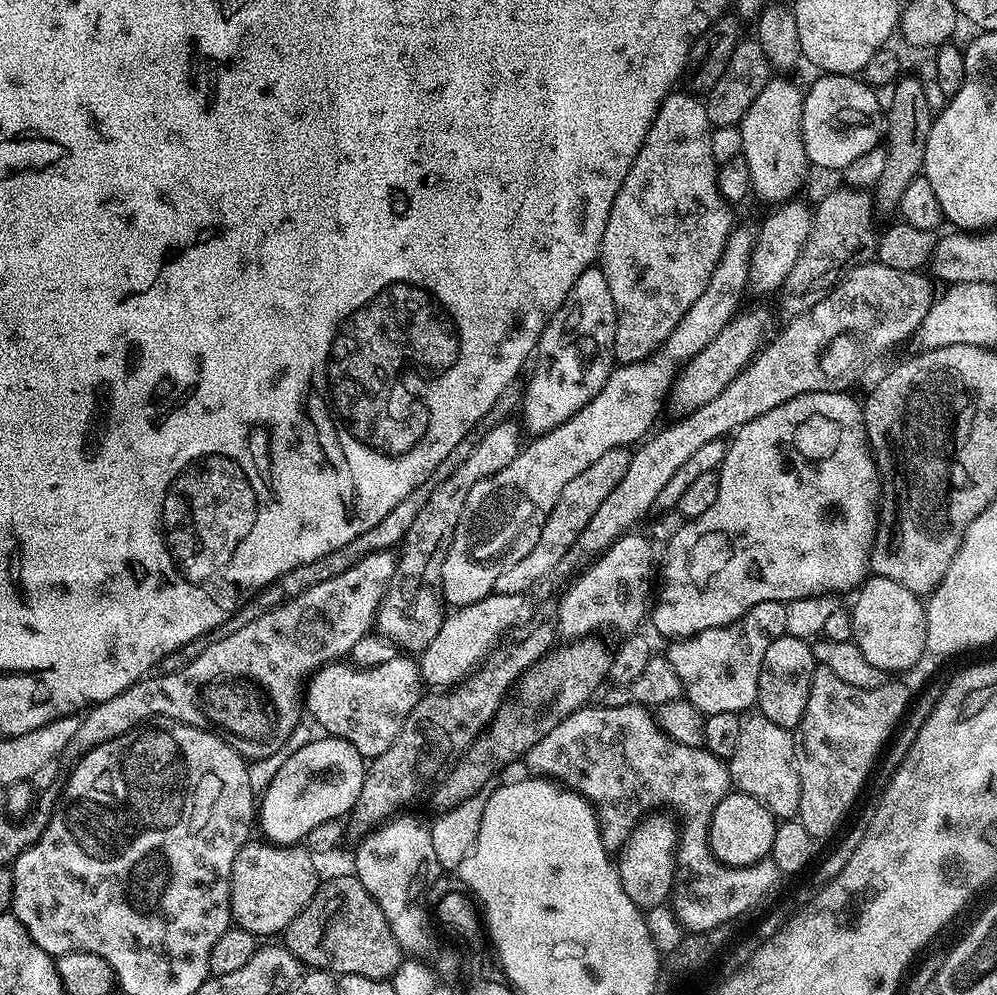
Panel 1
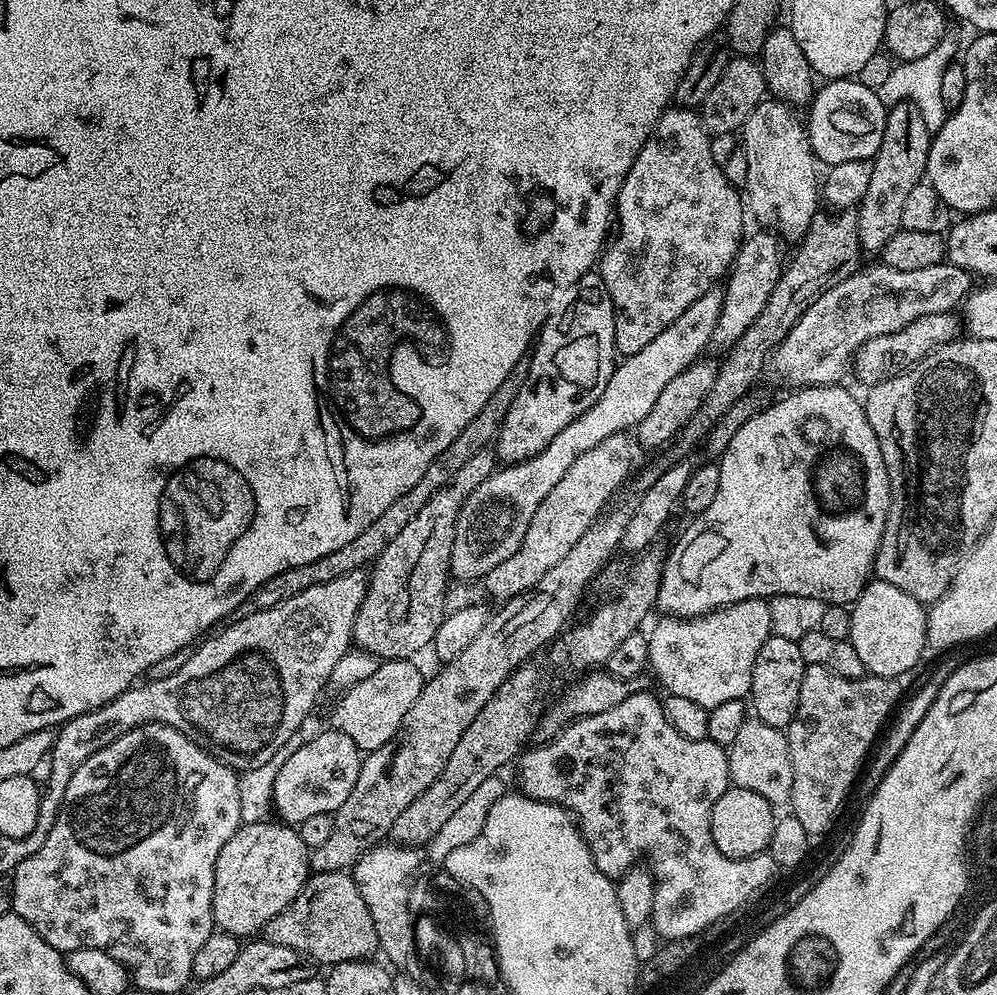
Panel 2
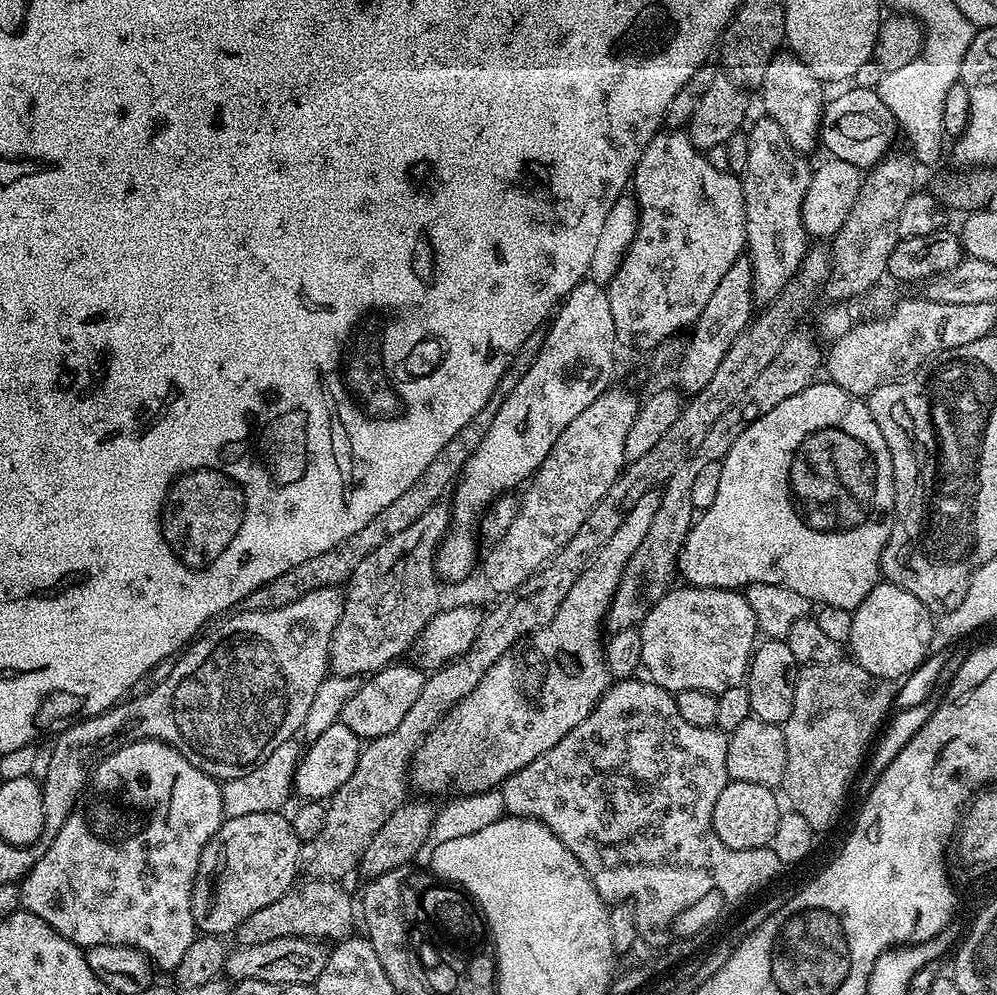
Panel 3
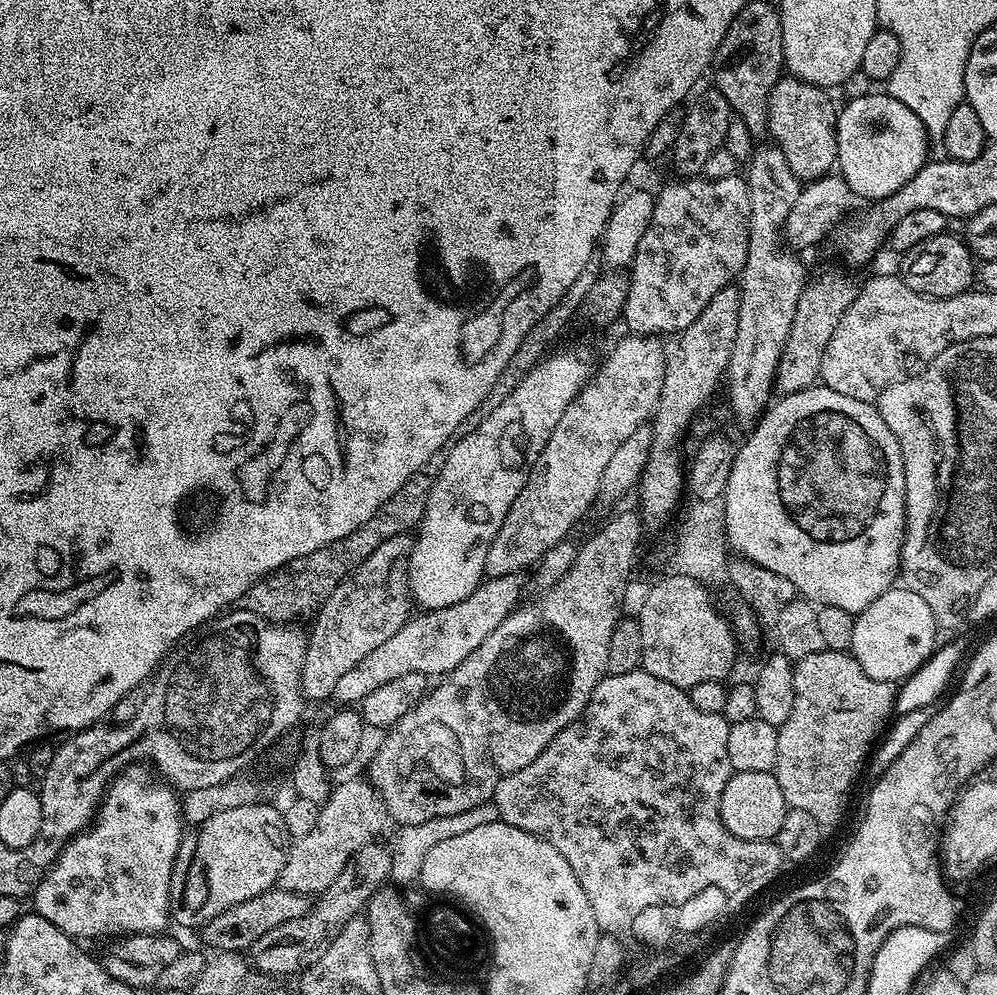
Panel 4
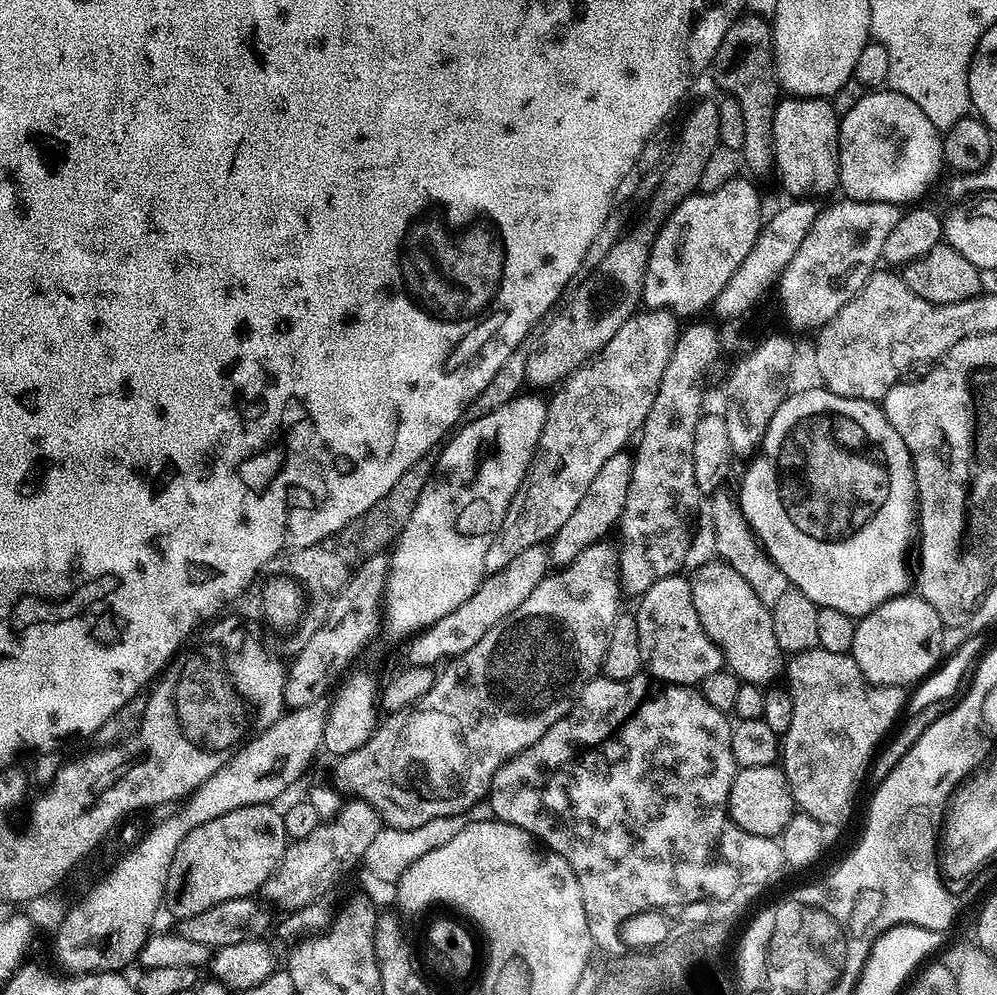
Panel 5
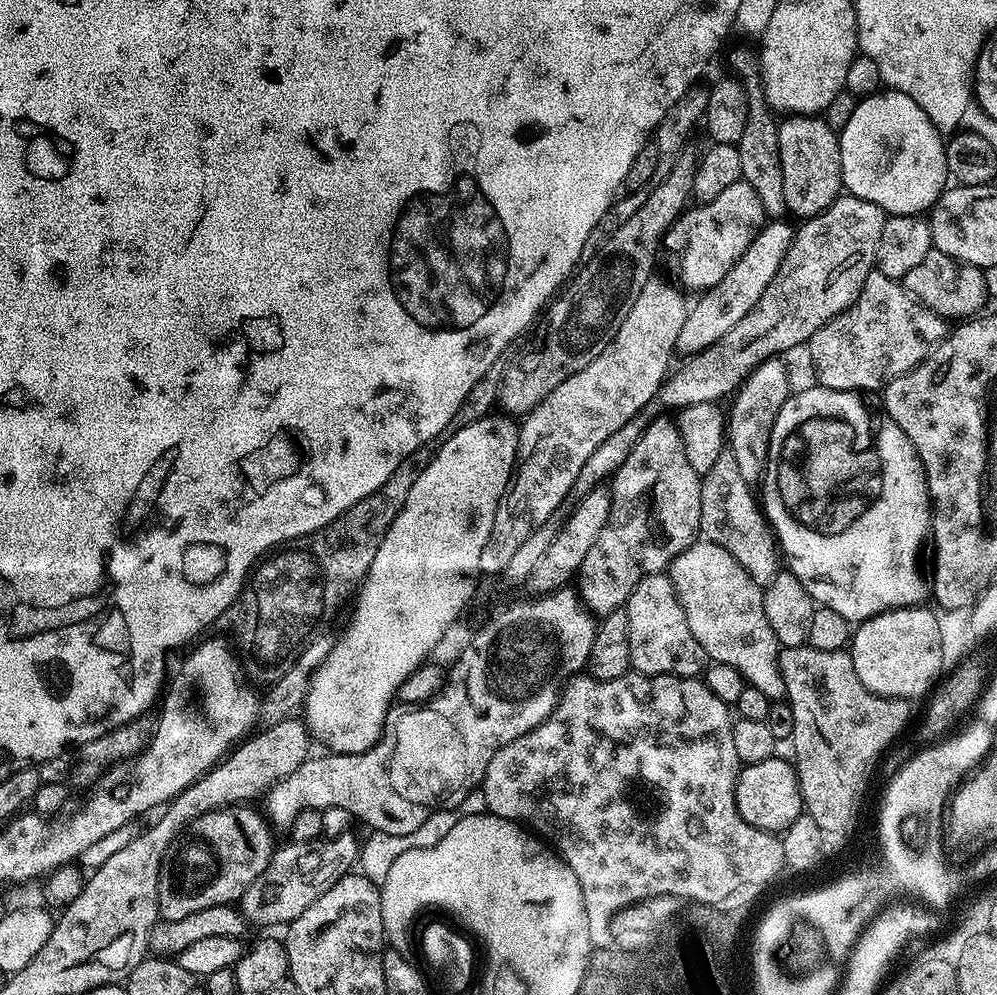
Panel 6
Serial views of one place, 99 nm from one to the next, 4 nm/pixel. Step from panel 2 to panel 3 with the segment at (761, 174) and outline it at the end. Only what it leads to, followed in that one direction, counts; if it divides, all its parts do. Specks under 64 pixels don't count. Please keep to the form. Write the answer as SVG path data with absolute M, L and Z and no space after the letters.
M767 118L753 119L747 129L748 153L746 170L742 174L744 186L744 205L746 206L746 248L752 261L752 298L753 301L767 306L772 299L796 277L796 271L802 266L804 255L810 247L808 231L802 222L802 206L806 192L812 181L813 165L808 165L809 157L790 146L790 138L782 134L782 126Z

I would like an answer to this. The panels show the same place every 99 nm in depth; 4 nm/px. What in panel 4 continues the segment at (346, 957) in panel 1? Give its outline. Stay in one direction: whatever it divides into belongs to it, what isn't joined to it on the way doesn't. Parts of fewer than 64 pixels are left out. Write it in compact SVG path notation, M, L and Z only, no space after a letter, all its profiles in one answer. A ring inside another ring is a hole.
M279 886L268 888L260 896L250 898L246 902L238 902L238 906L230 906L230 910L222 910L214 918L210 918L199 929L198 935L204 939L203 947L217 952L247 953L274 926L282 926L282 922L290 922L290 918L302 918L310 910L309 897L301 892L291 892ZM208 947L208 948L207 948Z

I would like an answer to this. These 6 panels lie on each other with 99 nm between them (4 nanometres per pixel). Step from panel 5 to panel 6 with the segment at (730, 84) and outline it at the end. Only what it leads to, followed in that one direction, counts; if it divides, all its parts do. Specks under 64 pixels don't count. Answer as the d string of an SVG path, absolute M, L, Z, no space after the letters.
M736 52L732 56L732 68L737 77L743 80L744 89L748 92L748 117L746 127L742 130L742 138L736 143L738 158L742 161L742 177L754 186L758 198L762 202L765 217L784 218L789 215L786 206L786 194L782 187L782 158L778 134L780 124L770 111L764 98L764 85L760 78L760 66L755 55L748 52Z

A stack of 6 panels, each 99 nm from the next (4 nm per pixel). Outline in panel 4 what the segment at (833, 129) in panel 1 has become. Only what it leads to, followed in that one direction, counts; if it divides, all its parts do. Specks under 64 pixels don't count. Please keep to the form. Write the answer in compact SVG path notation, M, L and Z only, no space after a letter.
M871 92L862 98L847 101L839 111L836 121L836 154L840 175L850 186L852 194L875 202L896 193L927 163L930 137L921 119L908 106L887 92Z

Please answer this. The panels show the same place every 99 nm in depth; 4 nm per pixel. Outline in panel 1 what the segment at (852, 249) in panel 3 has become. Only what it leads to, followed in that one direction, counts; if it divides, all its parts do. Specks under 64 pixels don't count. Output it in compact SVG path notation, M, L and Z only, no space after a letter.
M901 75L891 89L892 101L886 104L886 147L888 158L886 170L882 170L882 178L874 185L874 199L881 209L899 209L902 193L914 178L924 170L926 158L926 138L932 129L934 107L928 101L928 92L924 84L916 76Z

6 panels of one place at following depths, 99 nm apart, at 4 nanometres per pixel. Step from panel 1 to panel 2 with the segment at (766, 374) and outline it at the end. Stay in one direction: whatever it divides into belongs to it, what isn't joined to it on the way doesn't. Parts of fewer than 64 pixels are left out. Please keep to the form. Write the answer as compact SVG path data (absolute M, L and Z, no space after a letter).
M883 262L877 263L877 268L866 268L853 272L851 276L839 280L833 288L826 290L826 294L818 297L806 310L806 314L798 318L798 322L792 327L790 334L786 334L783 342L772 349L766 372L767 375L772 375L774 383L789 384L787 387L792 390L835 385L839 381L836 379L847 368L849 371L854 354L866 342L870 342L870 338L882 338L882 334L894 334L926 314L952 312L963 305L965 297L974 288L973 273L947 262L926 266L926 270L894 270Z

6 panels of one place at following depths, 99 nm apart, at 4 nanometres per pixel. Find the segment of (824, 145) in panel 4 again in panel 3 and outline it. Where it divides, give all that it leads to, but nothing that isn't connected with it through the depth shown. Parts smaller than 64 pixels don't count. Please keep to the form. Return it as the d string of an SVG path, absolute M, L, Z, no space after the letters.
M784 50L772 57L764 71L759 73L760 100L764 103L767 119L778 122L782 126L782 134L790 138L790 146L805 154L817 146L821 139L821 120L824 116L826 97L825 85L814 78L810 66L793 56L791 51Z

